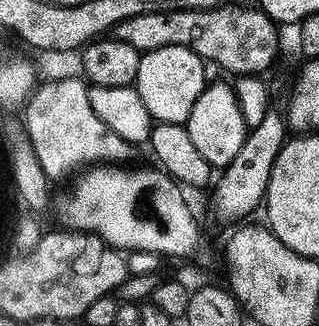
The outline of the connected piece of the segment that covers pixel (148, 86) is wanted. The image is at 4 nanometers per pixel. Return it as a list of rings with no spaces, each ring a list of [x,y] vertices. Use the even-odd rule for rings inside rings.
[[[167,50],[147,55],[140,63],[135,85],[142,92],[142,100],[146,100],[149,115],[162,122],[187,126],[210,93],[207,65],[204,55],[193,50]]]

